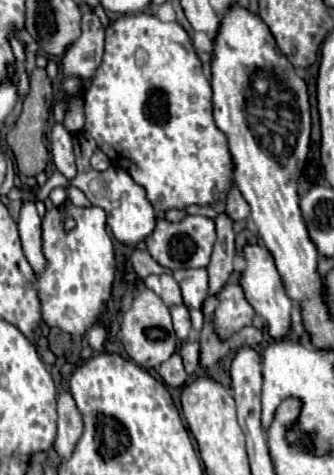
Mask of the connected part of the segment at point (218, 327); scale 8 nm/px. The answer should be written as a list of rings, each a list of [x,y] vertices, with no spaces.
[[[226,284],[226,288],[218,292],[218,308],[214,312],[212,326],[220,340],[228,340],[244,326],[250,326],[252,316],[254,310],[242,296],[242,288],[238,288],[238,284]]]

